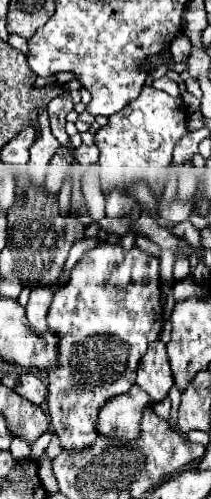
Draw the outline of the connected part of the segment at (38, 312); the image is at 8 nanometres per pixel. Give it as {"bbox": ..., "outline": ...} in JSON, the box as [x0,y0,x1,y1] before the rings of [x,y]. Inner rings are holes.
{"bbox":[27,288,53,334],"outline":[[[33,288],[27,304],[27,320],[37,334],[47,330],[47,312],[53,302],[53,288]]]}

